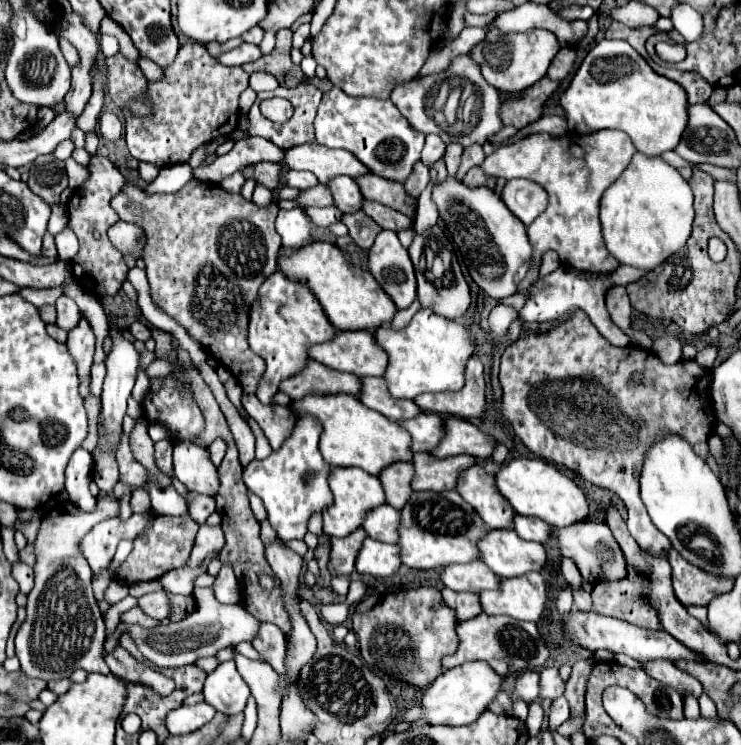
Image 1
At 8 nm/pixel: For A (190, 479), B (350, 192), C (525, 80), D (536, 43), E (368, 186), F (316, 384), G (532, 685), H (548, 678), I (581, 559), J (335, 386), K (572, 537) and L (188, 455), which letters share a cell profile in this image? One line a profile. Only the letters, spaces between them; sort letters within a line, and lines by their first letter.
A L
B
C D
E
F J
G
H
I K

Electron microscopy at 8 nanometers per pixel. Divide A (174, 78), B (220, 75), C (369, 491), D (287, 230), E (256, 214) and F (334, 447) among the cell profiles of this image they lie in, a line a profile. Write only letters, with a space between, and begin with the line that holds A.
A B
C
D
E
F

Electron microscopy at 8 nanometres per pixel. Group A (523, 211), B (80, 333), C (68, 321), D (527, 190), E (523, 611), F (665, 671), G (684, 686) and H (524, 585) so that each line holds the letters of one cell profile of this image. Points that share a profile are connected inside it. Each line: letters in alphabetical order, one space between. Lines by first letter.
A D
B
C
E H
F G

